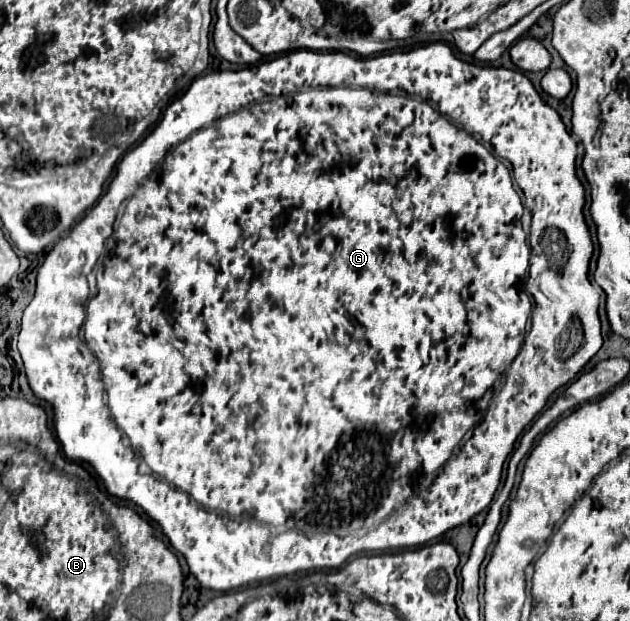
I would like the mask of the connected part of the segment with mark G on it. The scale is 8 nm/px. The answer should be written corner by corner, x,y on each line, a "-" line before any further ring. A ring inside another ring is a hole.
430,43
430,45
420,45
420,47
416,47
416,49
410,49
410,51
404,51
404,53
402,53
402,51
394,51
394,53
380,53
380,55
374,55
374,57
362,57
362,59
356,59
356,57
352,57
352,55
348,55
348,53
316,53
316,51
306,51
306,49
302,49
302,51
294,51
294,53
288,53
288,55
282,55
282,57
278,57
278,59
274,59
274,61
266,61
266,63
260,63
260,65
252,65
252,67
246,67
246,69
238,69
238,71
216,71
216,73
210,73
210,75
204,75
204,77
198,77
198,79
196,79
196,81
194,81
194,83
192,83
192,85
190,85
190,87
188,87
188,91
186,91
186,93
182,93
182,95
180,95
180,97
176,97
176,99
174,99
174,101
172,101
172,103
170,103
170,105
168,105
168,107
166,107
166,111
164,111
164,115
162,115
162,121
160,121
160,123
158,123
158,125
156,125
156,127
154,127
154,129
152,129
152,133
150,133
150,135
148,135
148,137
146,137
146,139
144,139
144,141
140,141
140,143
138,143
138,145
136,145
136,147
134,147
134,149
132,149
132,151
128,151
128,153
126,153
126,155
124,155
124,159
122,159
122,161
120,161
120,163
118,163
118,167
116,167
116,175
114,175
114,177
112,177
112,181
110,181
110,185
108,185
108,191
106,191
106,193
104,193
104,197
102,197
102,199
100,199
100,201
98,201
98,203
96,203
96,205
94,205
94,207
92,207
92,209
90,209
90,211
88,211
88,213
86,213
86,215
84,215
84,217
82,217
82,219
80,219
80,221
78,221
78,223
76,223
76,225
74,225
74,227
72,227
72,229
70,229
70,231
68,231
68,235
66,235
66,237
62,237
62,239
60,239
60,241
58,241
58,243
56,243
56,245
54,245
54,249
52,249
52,251
50,251
50,253
48,253
48,255
46,255
46,259
44,259
44,263
42,263
42,267
40,267
40,269
38,269
38,277
36,277
36,295
34,295
34,299
32,299
32,303
30,303
30,305
28,305
28,307
26,307
26,311
24,311
24,315
22,315
22,325
20,325
20,335
18,335
18,349
20,349
20,355
22,355
22,361
24,361
24,369
26,369
26,377
28,377
28,385
30,385
30,389
32,389
32,391
34,391
34,395
36,395
36,397
38,397
38,399
42,399
42,401
46,401
46,403
50,403
50,405
52,405
52,413
54,413
54,431
56,431
56,437
58,437
58,441
60,441
60,445
62,445
62,449
64,449
64,453
66,453
66,457
68,457
68,459
72,459
72,461
86,461
86,463
90,463
90,465
92,465
92,467
94,467
94,471
96,471
96,473
98,473
98,475
100,475
100,479
102,479
102,481
104,481
104,487
106,487
106,491
108,491
108,493
110,493
110,495
114,495
114,497
118,497
118,499
124,499
124,501
130,501
130,503
132,503
132,505
138,505
138,507
140,507
140,509
144,509
144,513
146,513
146,515
150,515
150,519
154,519
154,521
156,521
156,523
158,523
158,525
160,525
160,529
162,529
162,533
164,533
164,535
166,535
166,537
168,537
168,541
170,541
170,545
172,545
172,547
174,547
174,549
176,549
176,551
178,551
178,553
182,553
182,555
184,555
184,559
186,559
186,563
188,563
188,567
190,567
190,573
192,573
192,575
194,575
194,577
196,577
196,579
198,579
198,581
200,581
200,585
204,585
204,587
208,587
208,589
214,589
214,591
222,591
222,593
226,593
226,591
232,591
232,589
242,589
242,587
248,587
248,585
254,585
254,583
262,583
262,581
266,581
266,579
272,579
272,577
286,577
286,575
294,575
294,573
308,573
308,571
320,571
320,569
340,569
340,567
342,567
342,565
344,565
344,561
346,561
346,559
350,559
350,557
352,557
352,555
358,555
358,553
362,553
362,551
396,551
396,549
408,549
408,547
418,547
418,545
426,545
426,543
428,543
428,541
432,541
432,539
436,539
436,537
440,537
440,535
442,535
442,533
446,533
446,531
450,531
450,529
454,529
454,527
460,527
460,525
466,525
466,523
470,523
470,521
472,521
472,519
474,519
474,517
476,517
476,515
478,515
478,513
480,513
480,511
484,511
484,509
486,509
486,507
488,507
488,505
490,505
490,501
492,501
492,497
494,497
494,493
496,493
496,489
498,489
498,485
500,485
500,475
502,475
502,465
504,465
504,461
506,461
506,457
508,457
508,455
510,455
510,451
512,451
512,449
514,449
514,441
516,441
516,439
518,439
518,437
520,437
520,435
522,435
522,431
524,431
524,429
526,429
526,425
528,425
528,423
530,423
530,421
532,421
532,419
534,419
534,417
536,417
536,415
538,415
538,413
540,413
540,411
542,411
542,409
544,409
544,407
546,407
546,403
548,403
548,397
550,397
550,395
552,395
552,393
554,393
554,391
556,391
556,389
558,389
558,387
562,387
562,385
566,385
566,383
570,383
570,381
572,381
572,379
574,379
574,377
576,377
576,375
578,375
578,373
580,373
580,371
582,371
582,369
584,369
584,365
586,365
586,363
588,363
588,361
590,361
590,359
592,359
592,357
594,357
594,355
596,355
596,353
598,353
598,349
600,349
600,347
602,347
602,335
600,335
600,319
598,319
598,303
600,303
600,301
598,301
598,299
600,299
600,295
598,295
598,293
596,293
596,289
594,289
594,287
592,287
592,285
590,285
590,279
588,279
588,267
590,267
590,259
592,259
592,251
594,251
594,245
592,245
592,237
590,237
590,231
588,231
588,225
586,225
586,219
584,219
584,203
586,203
586,199
584,199
584,187
582,187
582,183
580,183
580,181
578,181
578,177
576,177
576,165
574,165
574,161
576,161
576,141
574,141
574,139
572,139
572,137
570,137
570,133
568,133
568,131
566,131
566,127
564,127
564,123
562,123
562,119
560,119
560,115
558,115
558,113
556,113
556,111
554,111
554,109
552,109
552,107
550,107
550,105
548,105
548,103
546,103
546,101
544,101
544,99
542,99
542,97
540,97
540,93
538,93
538,91
536,91
536,89
534,89
534,85
532,85
532,83
530,83
530,79
528,79
528,77
526,77
526,75
524,75
524,73
518,73
518,71
514,71
514,69
504,69
504,67
486,67
486,65
476,65
476,63
468,63
468,61
462,61
462,59
458,59
458,57
456,57
456,55
454,55
454,53
452,53
452,49
450,49
450,47
448,47
448,45
446,45
446,43
-
304,87
310,87
310,91
306,91
306,93
304,93
304,91
294,91
294,89
304,89
-
390,91
404,91
404,93
408,93
408,95
416,95
416,97
402,97
402,95
398,95
398,93
390,93
-
474,135
480,135
480,139
482,139
482,141
484,141
484,143
490,143
490,145
492,145
492,149
494,149
494,153
496,153
496,155
492,155
492,153
490,153
490,151
488,151
488,149
486,149
486,147
484,147
484,145
482,145
482,143
480,143
480,141
478,141
478,139
476,139
476,137
474,137
-
498,157
502,157
502,159
506,159
506,161
510,161
510,163
512,163
512,169
514,169
514,179
516,179
516,183
518,183
518,187
520,187
520,189
522,189
522,193
524,193
524,205
526,205
526,207
528,207
528,209
530,209
530,213
532,213
532,227
530,227
530,247
532,247
532,255
530,255
530,249
528,249
528,245
526,245
526,235
524,235
524,231
522,231
522,225
520,225
520,217
522,217
522,203
520,203
520,197
518,197
518,193
516,193
516,191
514,191
514,187
512,187
512,177
510,177
510,171
508,171
508,169
506,169
506,167
504,167
504,163
502,163
502,161
500,161
500,159
498,159
-
108,237
114,237
114,239
116,239
116,247
114,247
114,251
112,251
112,253
110,253
110,255
108,255
108,257
106,257
106,259
104,259
104,263
102,263
102,265
100,265
100,271
98,271
98,285
96,285
96,287
98,287
98,291
96,291
96,295
94,295
94,297
92,297
92,299
90,299
90,301
88,301
88,281
86,281
86,277
88,277
88,273
90,273
90,271
92,271
92,269
93,269
93,268
94,268
94,265
96,265
96,262
97,262
97,261
98,261
98,257
100,257
100,253
102,253
102,251
104,251
104,243
106,243
106,241
107,241
107,240
106,240
106,239
108,239
-
528,259
530,259
530,277
528,277
528,291
530,291
530,293
532,293
532,297
534,297
534,309
532,309
532,303
530,303
530,299
528,299
528,295
526,295
526,289
524,289
524,283
526,283
526,271
528,271
-
530,311
532,311
532,329
530,329
530,333
528,333
528,337
526,337
526,341
524,341
524,333
526,333
526,321
528,321
528,317
530,317
-
82,323
84,323
84,329
86,329
86,343
88,343
88,345
86,345
86,343
84,343
84,341
80,341
80,337
78,337
78,333
80,333
80,327
82,327
-
506,367
508,367
508,377
506,377
506,383
504,383
504,387
502,387
502,391
500,391
500,393
498,393
498,395
494,395
494,391
496,391
496,389
498,389
498,385
500,385
500,377
502,377
502,373
504,373
504,371
506,371
-
474,425
478,425
478,427
476,427
476,429
474,429
474,433
472,433
472,437
470,437
470,439
468,439
468,441
466,441
466,443
464,443
464,445
462,445
462,447
460,447
460,449
458,449
458,453
456,453
456,457
454,457
454,459
450,459
450,457
452,457
452,449
454,449
454,447
456,447
456,445
458,445
458,443
460,443
460,441
462,441
462,437
464,437
464,435
466,435
466,431
468,431
468,429
470,429
470,427
474,427
-
386,441
388,441
388,443
390,443
390,445
388,445
388,447
390,447
390,449
388,449
388,457
390,457
390,459
388,459
388,457
386,457
386,455
384,455
384,447
386,447
-
412,473
420,473
420,475
422,475
422,477
420,477
420,481
424,481
424,483
422,483
422,485
426,485
426,487
428,487
428,485
430,485
430,483
432,483
432,485
430,485
430,487
428,487
428,491
422,491
422,493
416,493
416,491
418,491
418,487
416,487
416,483
408,483
408,485
404,485
404,487
402,487
402,489
404,489
404,491
406,491
406,495
412,495
412,497
410,497
410,499
408,499
408,503
400,503
400,481
402,481
402,479
400,479
400,477
404,477
404,475
406,475
406,477
408,477
408,475
412,475

